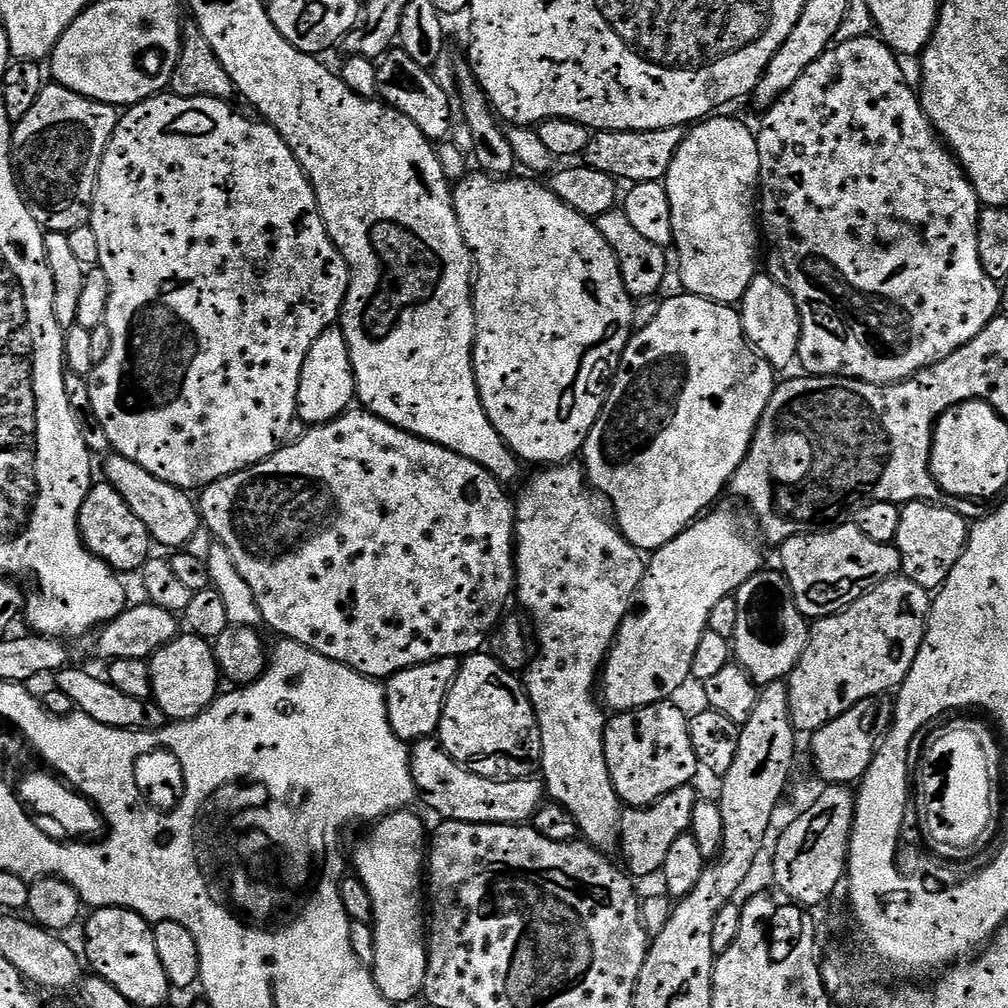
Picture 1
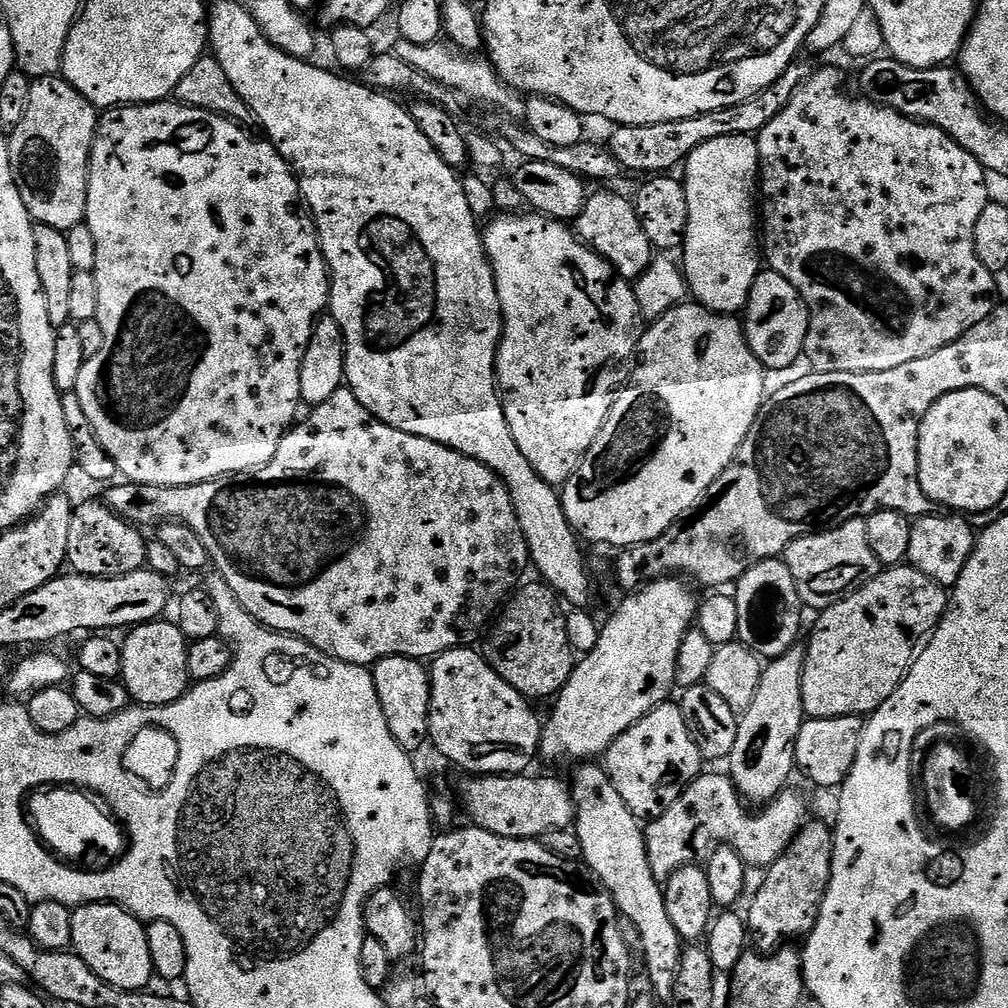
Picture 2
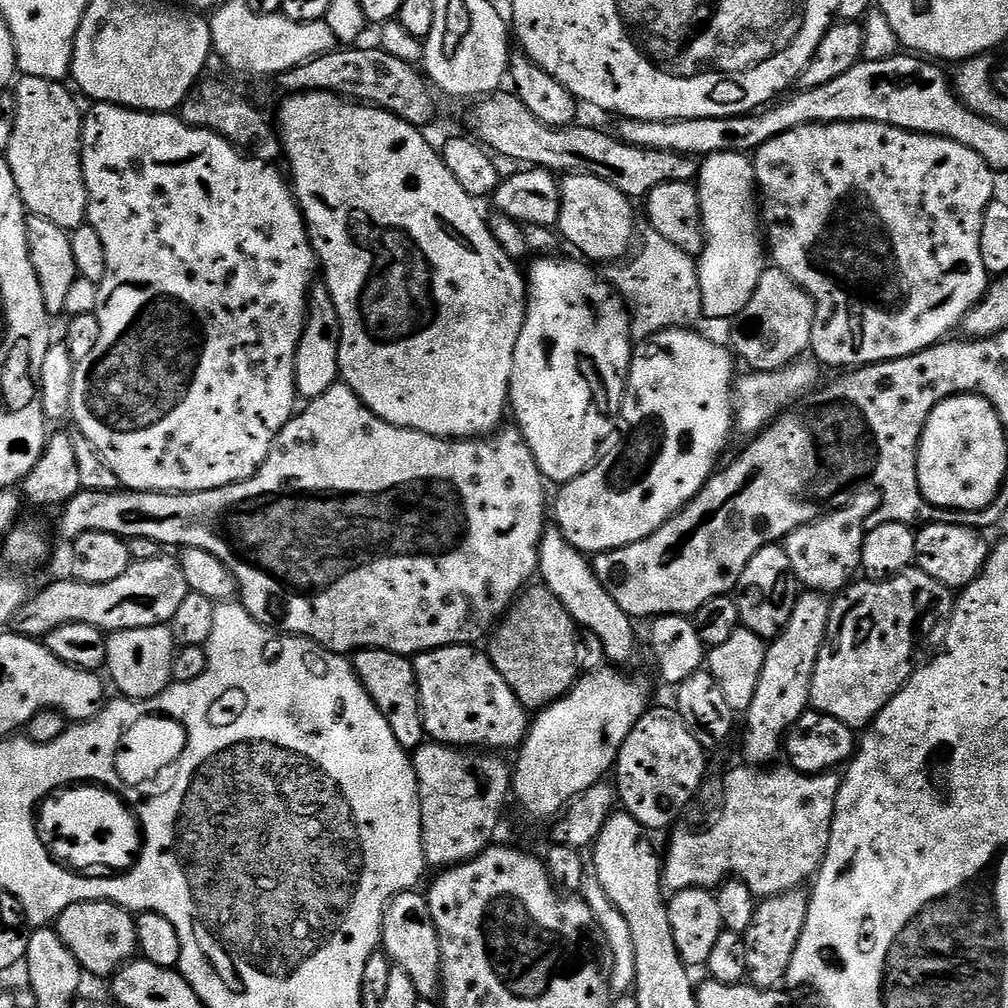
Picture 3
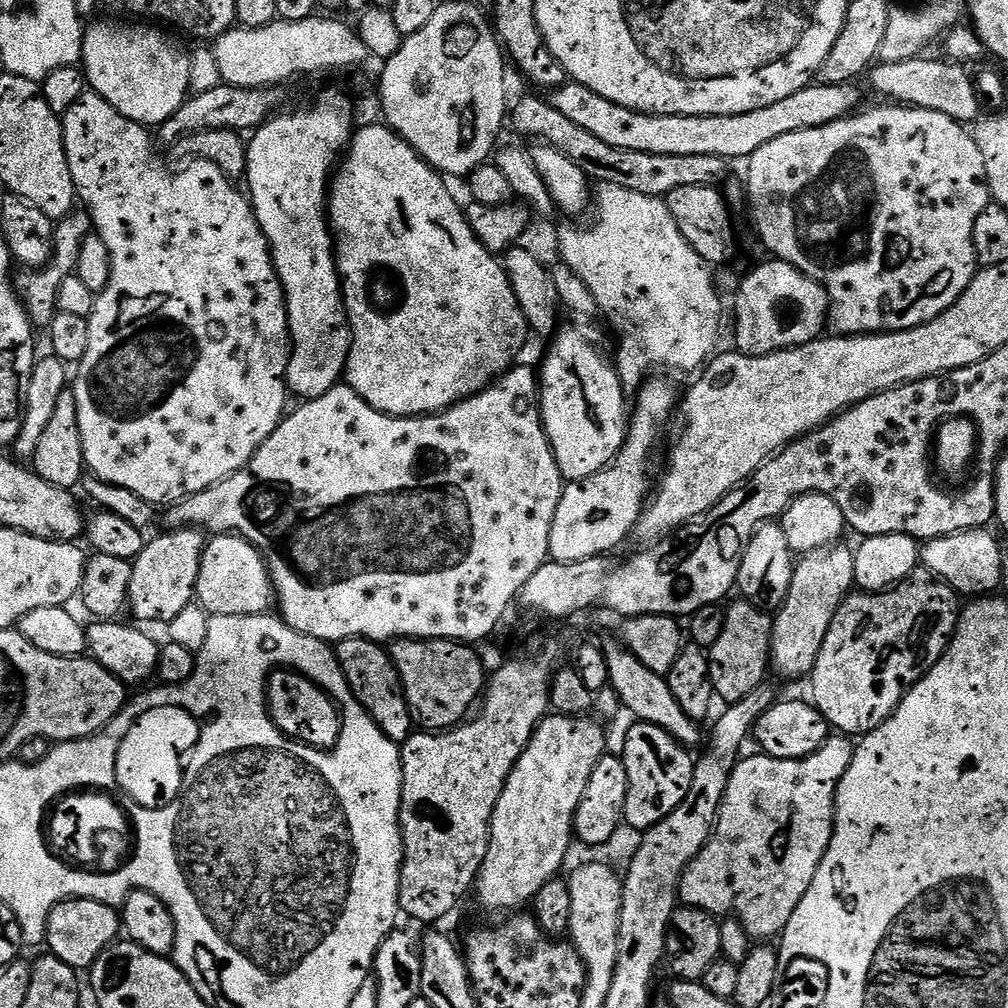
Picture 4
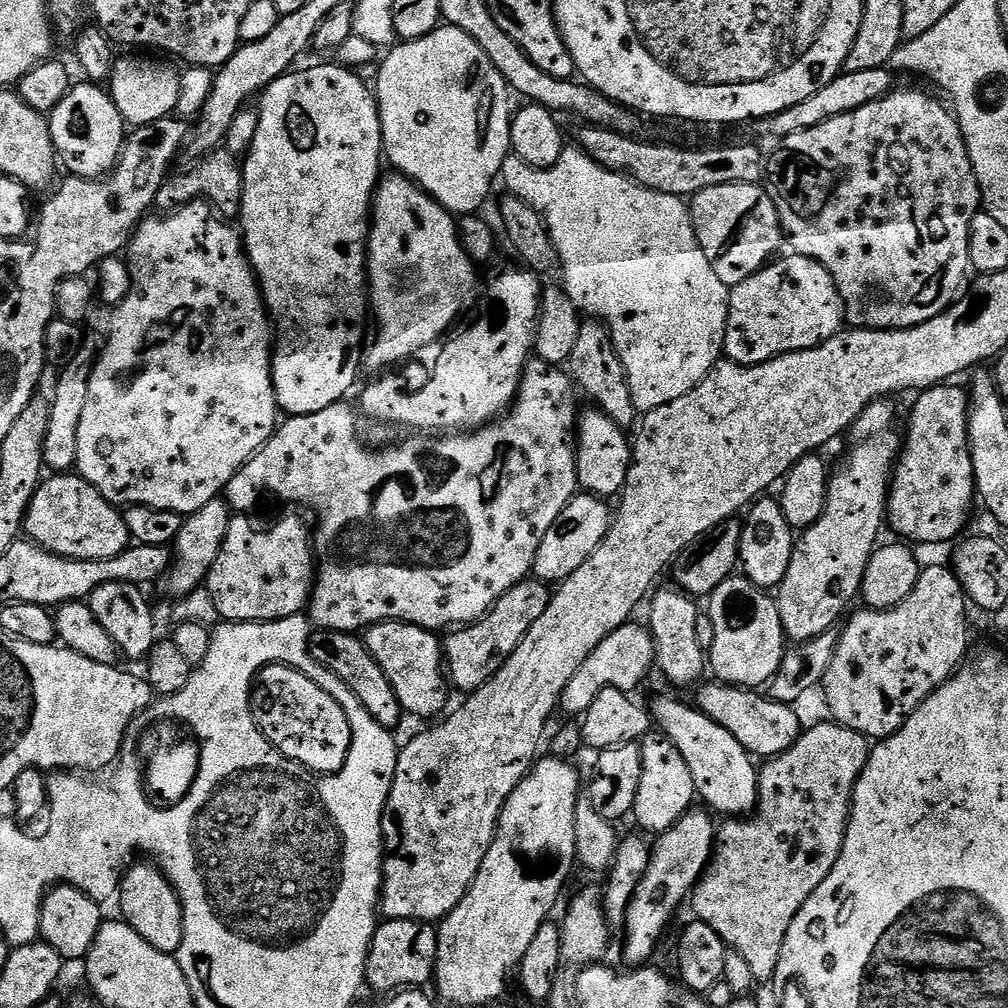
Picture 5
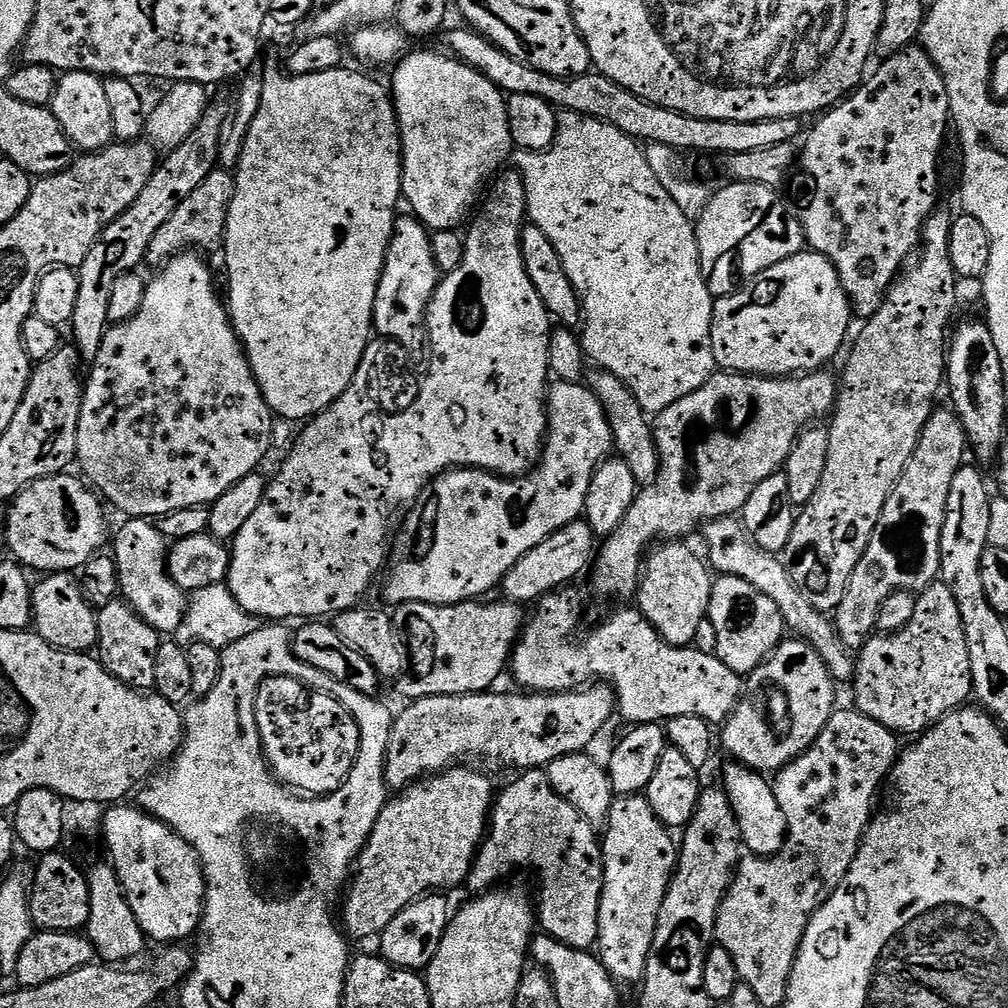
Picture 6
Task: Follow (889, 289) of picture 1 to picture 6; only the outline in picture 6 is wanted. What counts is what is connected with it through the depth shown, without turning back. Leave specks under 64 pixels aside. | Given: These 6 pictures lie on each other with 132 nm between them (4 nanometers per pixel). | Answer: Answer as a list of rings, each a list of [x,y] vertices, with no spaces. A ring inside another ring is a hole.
[[[919,46],[904,48],[898,54],[887,57],[881,64],[884,65],[872,77],[869,75],[851,95],[841,100],[839,104],[827,109],[817,119],[821,120],[813,126],[812,133],[809,134],[804,148],[802,144],[799,149],[798,163],[790,177],[790,188],[792,184],[790,200],[794,205],[796,217],[800,219],[807,247],[813,252],[821,252],[838,270],[852,311],[860,318],[874,315],[884,305],[884,297],[888,295],[888,289],[895,284],[902,269],[909,263],[908,255],[921,247],[924,224],[938,207],[936,199],[940,196],[940,151],[944,148],[944,139],[947,138],[948,132],[950,136],[946,82],[942,82],[942,74],[936,69],[930,57],[925,54],[924,49]]]

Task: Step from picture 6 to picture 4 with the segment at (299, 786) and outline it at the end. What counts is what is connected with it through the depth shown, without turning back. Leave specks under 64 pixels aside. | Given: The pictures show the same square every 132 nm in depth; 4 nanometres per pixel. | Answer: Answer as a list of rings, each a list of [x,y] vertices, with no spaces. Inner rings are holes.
[[[288,674],[272,676],[264,688],[268,700],[268,712],[274,712],[281,739],[287,744],[295,744],[311,752],[330,751],[339,740],[341,711],[330,691],[319,684],[294,678]]]

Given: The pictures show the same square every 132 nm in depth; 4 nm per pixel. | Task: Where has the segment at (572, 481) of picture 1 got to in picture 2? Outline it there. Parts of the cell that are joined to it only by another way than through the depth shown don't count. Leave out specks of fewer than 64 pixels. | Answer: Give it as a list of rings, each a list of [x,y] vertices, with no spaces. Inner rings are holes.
[[[584,762],[577,768],[580,769],[570,779],[570,787],[576,807],[574,831],[578,842],[582,842],[583,863],[604,883],[604,889],[614,898],[617,913],[636,927],[640,948],[644,951],[644,968],[652,983],[651,991],[657,1001],[669,1001],[676,988],[676,973],[680,971],[682,941],[666,912],[663,887],[656,883],[650,870],[644,828],[641,821],[630,814],[630,806],[622,802],[618,790],[614,790],[614,782],[610,782],[599,763]]]

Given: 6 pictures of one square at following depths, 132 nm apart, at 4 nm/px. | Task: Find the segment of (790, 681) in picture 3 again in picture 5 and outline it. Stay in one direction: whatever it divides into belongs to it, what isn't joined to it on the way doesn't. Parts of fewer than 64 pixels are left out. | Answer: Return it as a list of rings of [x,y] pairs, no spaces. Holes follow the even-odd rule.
[[[888,398],[875,400],[856,419],[850,429],[850,436],[856,439],[856,445],[845,454],[844,461],[831,473],[822,518],[818,518],[818,522],[814,526],[803,529],[795,541],[790,566],[786,570],[786,578],[782,578],[774,596],[778,614],[782,618],[784,635],[789,641],[813,640],[824,632],[833,631],[837,627],[835,624],[839,625],[842,617],[849,611],[848,603],[859,597],[866,566],[870,562],[872,553],[878,547],[876,535],[879,534],[880,527],[885,527],[886,524],[892,469],[896,465],[896,458],[902,447],[901,433],[899,431],[896,433],[896,408],[891,404],[892,402]]]

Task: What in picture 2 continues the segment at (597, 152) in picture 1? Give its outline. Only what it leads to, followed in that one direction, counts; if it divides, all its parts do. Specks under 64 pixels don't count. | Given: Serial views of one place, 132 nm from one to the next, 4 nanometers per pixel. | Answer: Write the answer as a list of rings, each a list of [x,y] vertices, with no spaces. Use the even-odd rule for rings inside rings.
[[[804,58],[797,59],[766,90],[758,90],[754,98],[746,102],[738,102],[738,106],[730,106],[722,110],[710,110],[710,114],[698,114],[694,118],[682,118],[674,122],[658,122],[657,124],[626,124],[613,127],[612,137],[606,140],[606,147],[625,173],[648,172],[644,174],[668,174],[679,169],[690,153],[702,142],[714,142],[714,138],[730,138],[731,136],[755,137],[763,128],[770,126],[782,110],[790,102],[790,98],[805,84],[814,71]]]

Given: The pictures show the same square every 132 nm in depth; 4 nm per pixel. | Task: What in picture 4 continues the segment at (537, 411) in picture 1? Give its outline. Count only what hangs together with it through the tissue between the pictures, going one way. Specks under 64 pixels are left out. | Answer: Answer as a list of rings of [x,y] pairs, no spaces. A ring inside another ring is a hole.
[[[565,323],[556,335],[551,337],[549,344],[552,345],[544,356],[544,365],[539,365],[538,368],[540,418],[544,421],[544,429],[554,450],[558,470],[568,482],[588,480],[607,468],[622,450],[630,423],[630,404],[629,401],[628,404],[624,401],[626,389],[622,386],[615,363],[609,357],[607,360],[603,350],[596,345],[596,332],[588,325],[591,323],[576,323],[580,324]]]

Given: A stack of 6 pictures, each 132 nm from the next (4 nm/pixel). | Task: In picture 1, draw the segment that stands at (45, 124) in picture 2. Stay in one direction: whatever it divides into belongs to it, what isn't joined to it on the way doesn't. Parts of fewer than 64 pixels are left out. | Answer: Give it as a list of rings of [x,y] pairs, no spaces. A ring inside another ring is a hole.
[[[55,82],[45,83],[42,94],[38,94],[38,102],[34,102],[27,113],[26,118],[15,121],[12,129],[12,163],[16,179],[20,185],[20,191],[24,193],[24,203],[28,205],[32,217],[40,223],[41,228],[49,232],[73,232],[78,226],[89,223],[92,214],[92,195],[96,192],[96,179],[100,173],[102,166],[102,158],[106,154],[106,146],[112,140],[112,135],[116,129],[116,123],[120,121],[121,113],[118,111],[117,105],[103,104],[97,100],[86,98],[82,94],[78,94],[74,90],[64,88],[61,84]]]

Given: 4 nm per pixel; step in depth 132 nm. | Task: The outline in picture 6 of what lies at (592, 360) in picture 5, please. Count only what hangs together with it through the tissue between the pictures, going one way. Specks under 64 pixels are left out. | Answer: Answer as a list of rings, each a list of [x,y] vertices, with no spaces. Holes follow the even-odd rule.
[[[592,370],[587,373],[586,387],[594,393],[598,402],[602,402],[602,410],[610,422],[612,431],[612,446],[615,455],[630,466],[637,485],[647,486],[656,479],[656,471],[660,468],[660,459],[656,454],[656,437],[654,424],[649,413],[638,406],[638,398],[614,374],[603,370]]]

